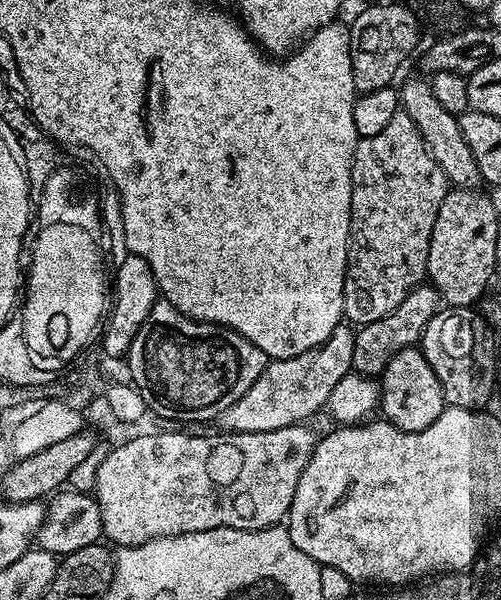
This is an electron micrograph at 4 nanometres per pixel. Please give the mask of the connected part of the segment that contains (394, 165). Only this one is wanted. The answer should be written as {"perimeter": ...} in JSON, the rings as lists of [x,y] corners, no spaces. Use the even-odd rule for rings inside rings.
{"perimeter":[[[398,113],[392,116],[392,120],[376,136],[359,138],[356,144],[356,152],[352,160],[352,204],[350,205],[350,245],[352,249],[346,253],[346,275],[344,276],[344,308],[342,309],[345,321],[355,327],[372,324],[372,320],[380,320],[393,312],[408,292],[412,292],[417,286],[423,285],[426,278],[426,265],[428,264],[428,244],[432,240],[432,224],[436,224],[436,212],[440,212],[440,204],[444,204],[444,196],[448,189],[448,183],[440,164],[432,160],[416,124],[412,124],[412,116]]]}

